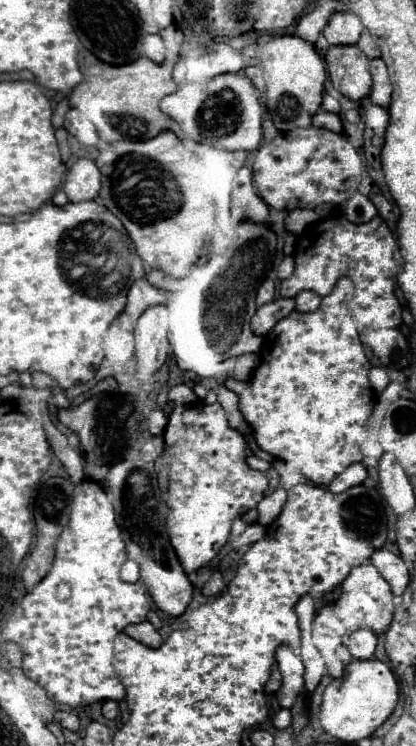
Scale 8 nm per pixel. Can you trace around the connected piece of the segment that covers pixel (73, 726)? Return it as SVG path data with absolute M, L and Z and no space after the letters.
M58 710L58 712L54 714L54 720L56 720L58 724L62 724L64 728L68 728L68 730L78 730L78 726L80 726L78 716L72 714L72 712L64 712L64 710Z

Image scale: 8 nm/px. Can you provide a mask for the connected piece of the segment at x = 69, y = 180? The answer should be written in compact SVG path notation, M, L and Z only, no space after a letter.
M78 158L66 172L62 190L66 192L70 202L92 200L100 190L100 170L88 158Z

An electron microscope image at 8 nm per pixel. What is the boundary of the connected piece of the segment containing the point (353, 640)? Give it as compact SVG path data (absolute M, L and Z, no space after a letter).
M356 630L352 636L350 636L350 642L348 642L348 650L352 654L352 658L356 660L368 660L374 656L374 650L376 650L376 634L372 630Z

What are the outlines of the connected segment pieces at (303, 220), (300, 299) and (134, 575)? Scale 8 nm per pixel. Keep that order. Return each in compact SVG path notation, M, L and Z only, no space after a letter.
M302 208L302 210L292 210L286 218L286 228L288 232L300 234L308 224L314 224L318 220L318 214L310 208Z
M302 290L296 296L296 308L300 312L310 312L310 310L316 310L318 306L320 306L320 296L314 294L312 290Z
M126 560L122 570L120 570L120 578L124 582L138 582L140 580L140 570L138 570L138 564L134 560Z

